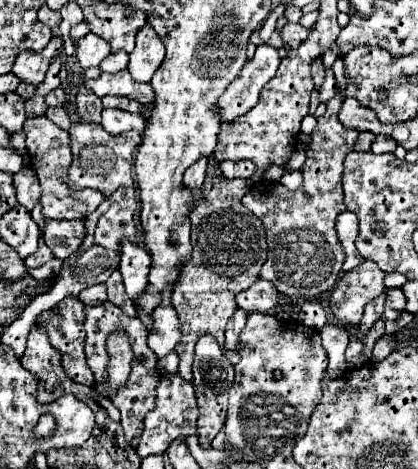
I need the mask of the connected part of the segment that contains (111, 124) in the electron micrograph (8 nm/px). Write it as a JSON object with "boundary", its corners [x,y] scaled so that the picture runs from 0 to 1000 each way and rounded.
{"boundary":[[[249,232],[244,237],[244,271],[263,288],[287,288],[311,275],[344,279],[349,258],[335,241],[306,241],[306,237],[287,237],[287,232]]]}

